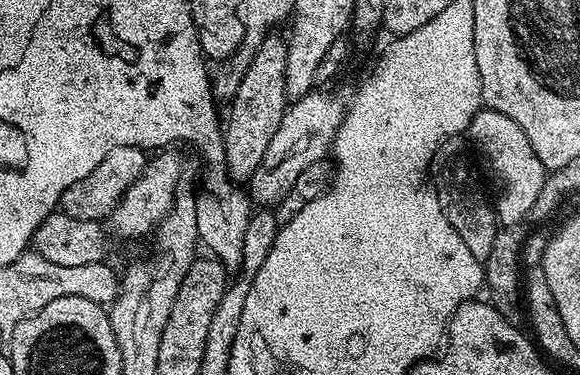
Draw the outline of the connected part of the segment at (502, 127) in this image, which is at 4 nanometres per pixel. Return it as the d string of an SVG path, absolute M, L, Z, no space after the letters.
M482 108L472 117L468 137L474 142L484 164L486 174L496 190L492 200L496 208L497 221L503 225L519 225L522 218L535 209L538 194L543 186L546 171L538 160L530 140L518 124L510 117Z

